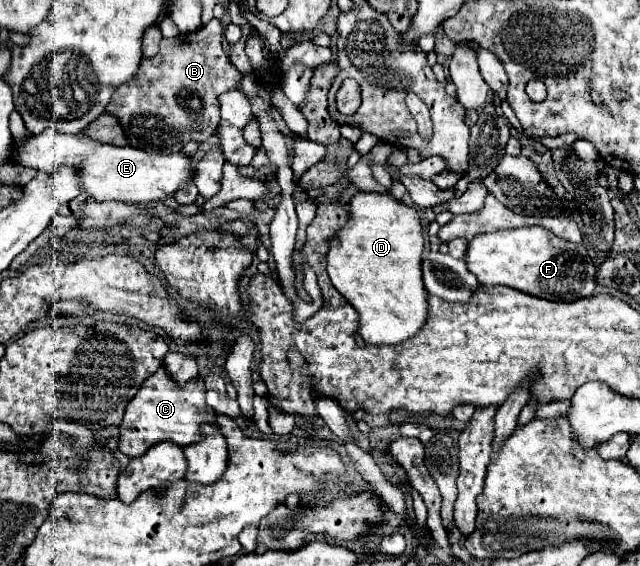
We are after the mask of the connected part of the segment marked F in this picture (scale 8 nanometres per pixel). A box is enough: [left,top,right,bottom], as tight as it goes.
[467,227,597,301]

